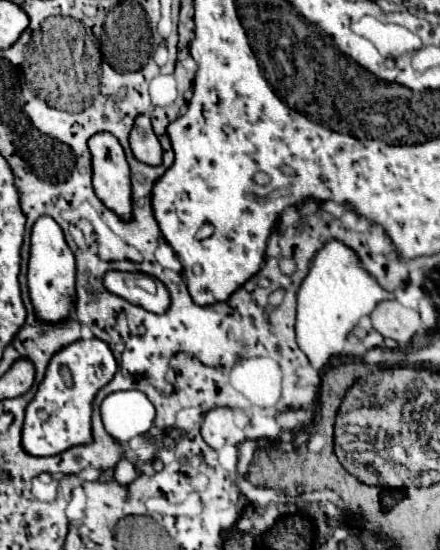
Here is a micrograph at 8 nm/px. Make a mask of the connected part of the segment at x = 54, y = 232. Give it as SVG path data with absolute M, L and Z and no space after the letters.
M48 215L40 217L32 227L28 287L30 287L30 299L34 303L36 315L42 321L56 323L70 315L70 309L74 305L74 275L76 275L76 259L64 239L60 225Z

